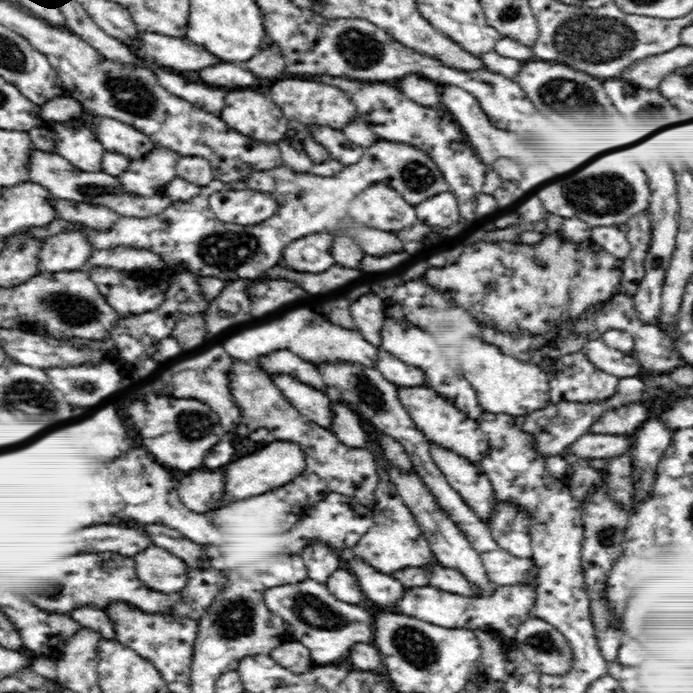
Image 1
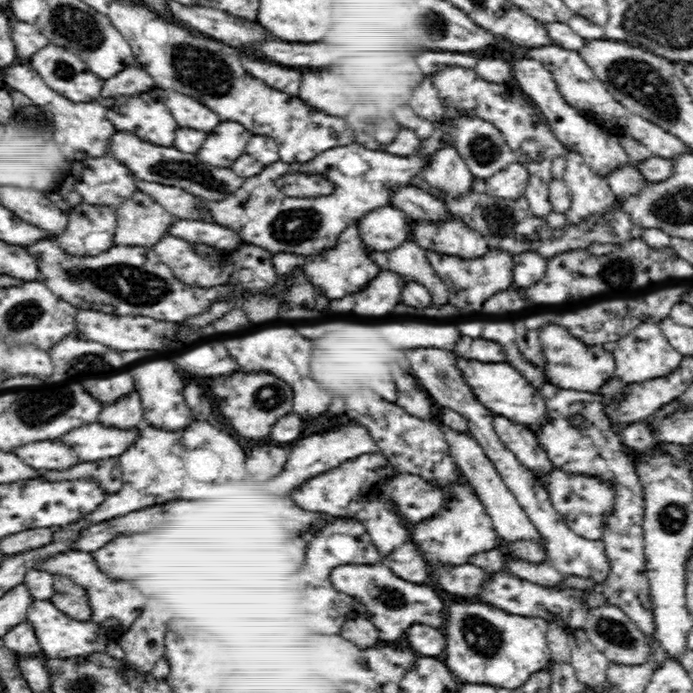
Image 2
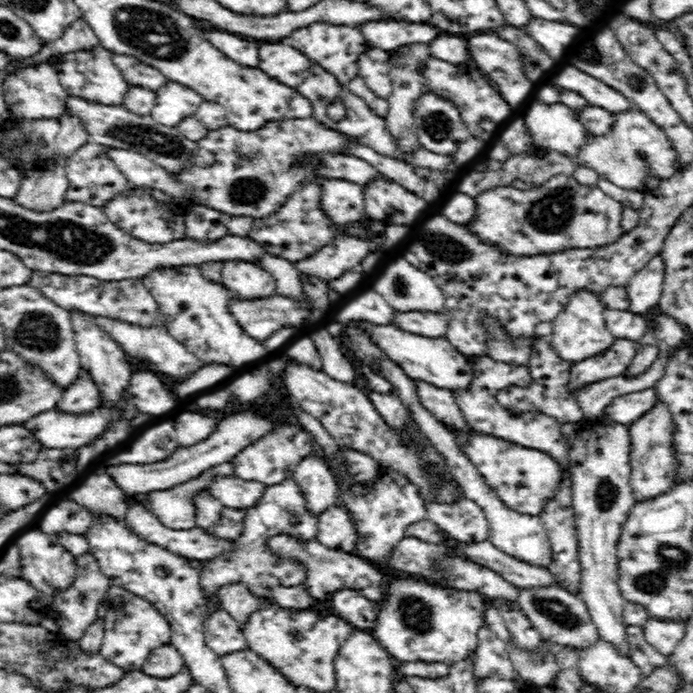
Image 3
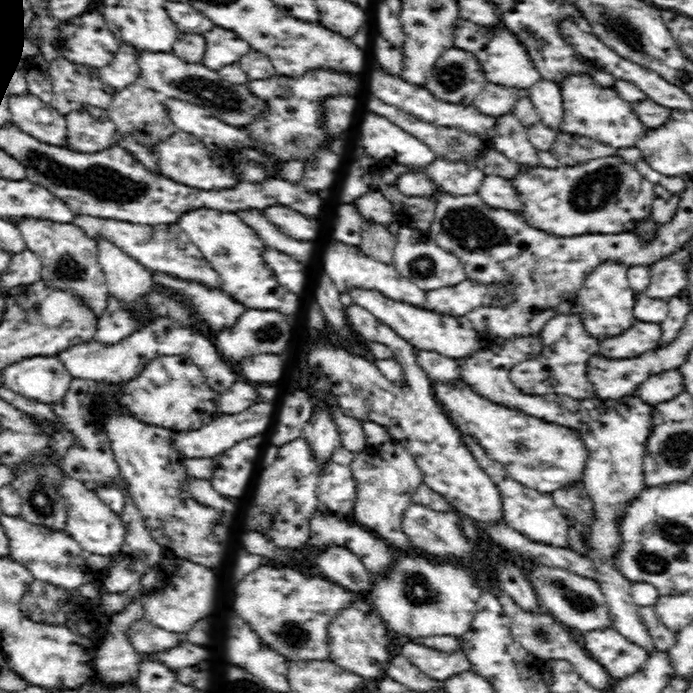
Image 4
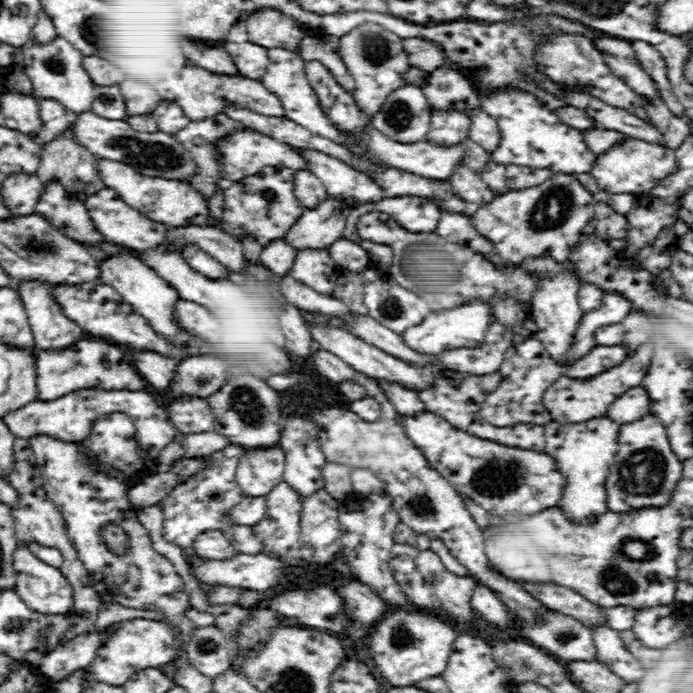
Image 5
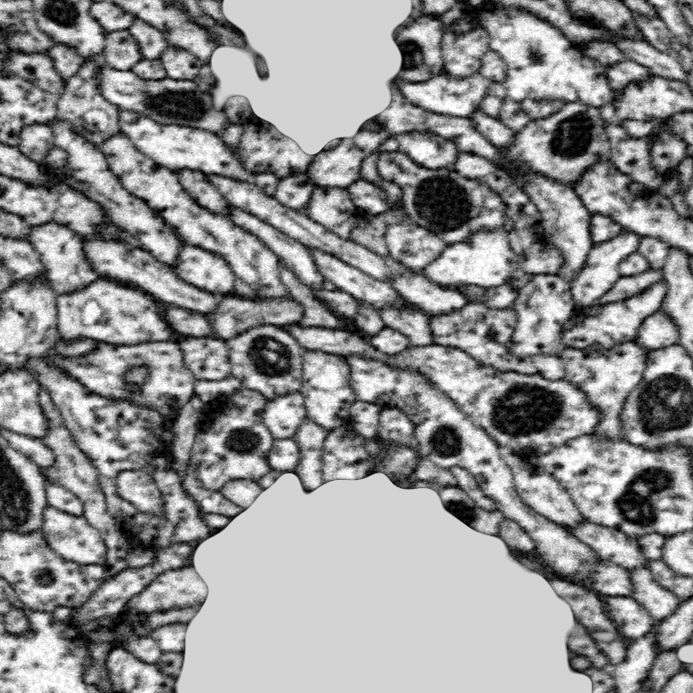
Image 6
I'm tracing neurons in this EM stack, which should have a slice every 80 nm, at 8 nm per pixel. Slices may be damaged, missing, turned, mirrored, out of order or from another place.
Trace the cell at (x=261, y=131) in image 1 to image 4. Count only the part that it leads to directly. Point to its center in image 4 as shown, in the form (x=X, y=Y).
(x=342, y=16)

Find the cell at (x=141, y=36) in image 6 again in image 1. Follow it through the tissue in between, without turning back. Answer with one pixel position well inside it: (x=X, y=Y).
(x=151, y=176)

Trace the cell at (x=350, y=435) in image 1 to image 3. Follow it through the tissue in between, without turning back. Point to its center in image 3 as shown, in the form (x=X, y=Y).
(x=336, y=364)

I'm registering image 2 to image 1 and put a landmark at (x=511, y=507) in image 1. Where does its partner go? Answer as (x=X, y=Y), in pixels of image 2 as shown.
(x=577, y=490)

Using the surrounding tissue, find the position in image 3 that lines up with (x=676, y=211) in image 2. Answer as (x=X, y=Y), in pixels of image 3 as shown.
(x=604, y=159)

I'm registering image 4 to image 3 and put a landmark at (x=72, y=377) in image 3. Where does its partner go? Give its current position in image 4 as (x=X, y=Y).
(x=100, y=315)

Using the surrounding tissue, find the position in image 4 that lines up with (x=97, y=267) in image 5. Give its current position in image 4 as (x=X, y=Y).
(x=173, y=211)

